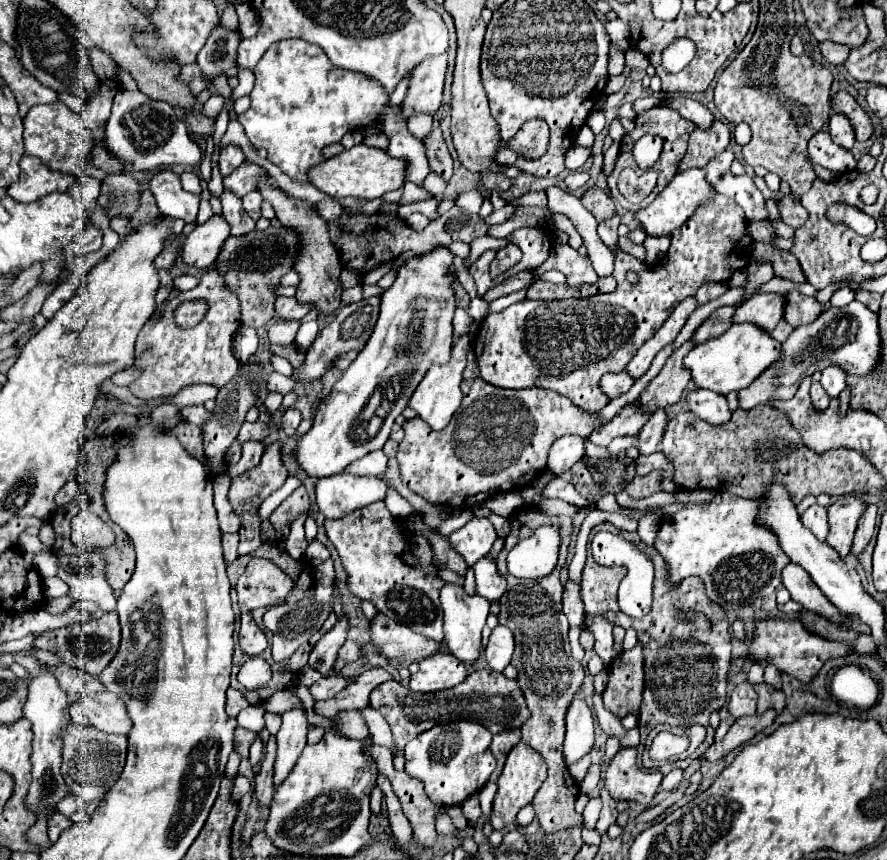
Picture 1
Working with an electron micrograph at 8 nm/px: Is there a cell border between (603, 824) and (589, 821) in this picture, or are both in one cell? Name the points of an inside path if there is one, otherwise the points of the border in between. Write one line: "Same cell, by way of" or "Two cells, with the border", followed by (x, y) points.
Two cells, with the border (596, 829), (596, 824), (600, 819), (600, 814), (603, 807), (602, 799), (599, 797)

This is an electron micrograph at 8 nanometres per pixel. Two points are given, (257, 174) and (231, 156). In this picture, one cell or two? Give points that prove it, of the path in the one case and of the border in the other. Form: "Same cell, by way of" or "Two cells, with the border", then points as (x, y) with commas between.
Two cells, with the border (224, 177), (229, 176), (232, 172), (234, 172), (234, 170), (236, 170), (236, 168), (239, 168), (246, 160)

